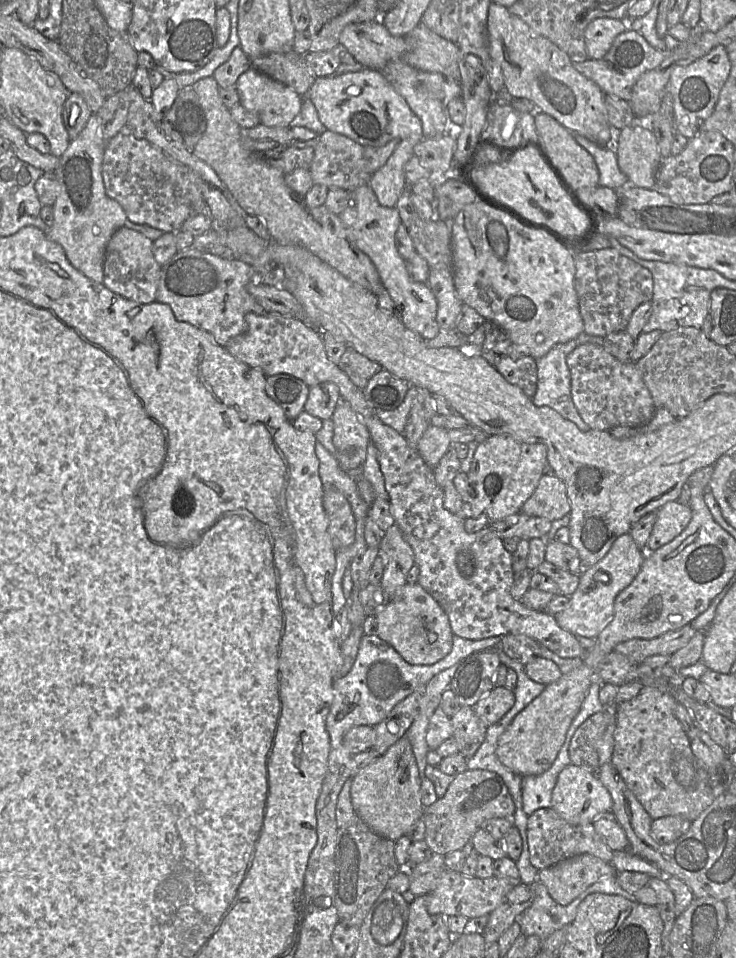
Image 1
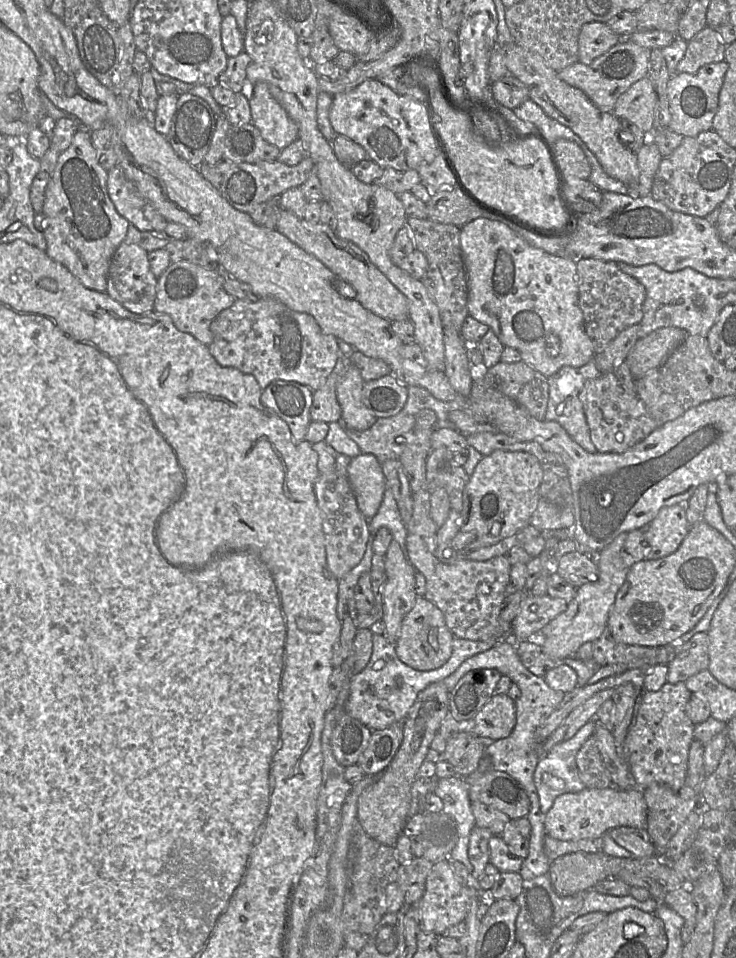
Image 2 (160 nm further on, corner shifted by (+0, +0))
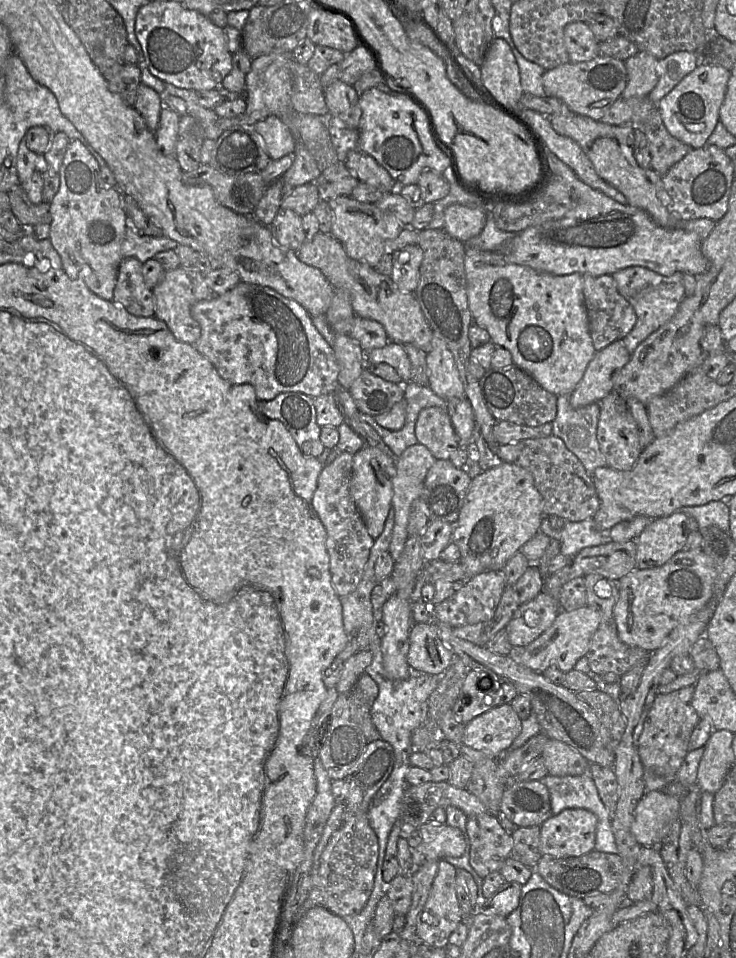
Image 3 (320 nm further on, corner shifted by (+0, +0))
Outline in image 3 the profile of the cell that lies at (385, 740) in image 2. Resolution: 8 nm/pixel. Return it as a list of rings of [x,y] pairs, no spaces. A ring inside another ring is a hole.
[[[381,738],[369,742],[363,755],[352,772],[345,778],[349,783],[349,793],[345,798],[345,809],[342,815],[341,827],[335,831],[321,854],[319,866],[319,890],[322,896],[322,906],[340,917],[359,913],[366,905],[374,886],[379,841],[376,833],[369,825],[369,808],[382,785],[394,769],[395,755],[392,746]]]

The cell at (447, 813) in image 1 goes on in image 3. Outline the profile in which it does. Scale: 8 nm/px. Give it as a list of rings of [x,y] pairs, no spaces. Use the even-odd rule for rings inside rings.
[[[510,780],[502,795],[500,815],[511,820],[516,827],[541,826],[553,815],[551,796],[547,786],[542,780]]]

